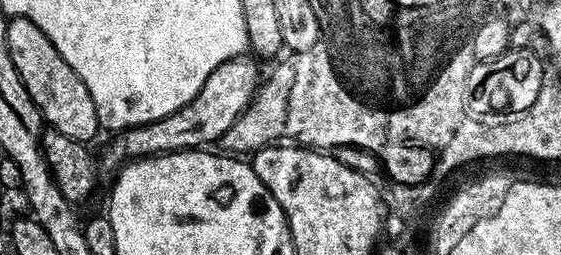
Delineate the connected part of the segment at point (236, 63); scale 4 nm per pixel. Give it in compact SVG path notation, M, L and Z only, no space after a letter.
M250 55L234 57L231 61L220 63L220 67L216 67L216 71L212 71L212 75L208 75L204 87L200 87L200 91L196 91L196 95L192 99L188 99L188 103L184 103L184 107L172 111L172 115L164 115L164 119L156 119L147 125L134 125L130 129L121 130L115 136L118 138L103 151L102 157L100 153L101 168L114 171L131 159L153 157L160 153L179 153L185 149L205 150L207 147L213 146L210 145L213 141L214 144L221 142L228 127L232 127L232 123L236 123L236 119L240 119L240 115L249 107L250 101L254 98L254 93L260 84L257 64L259 65L259 62Z

